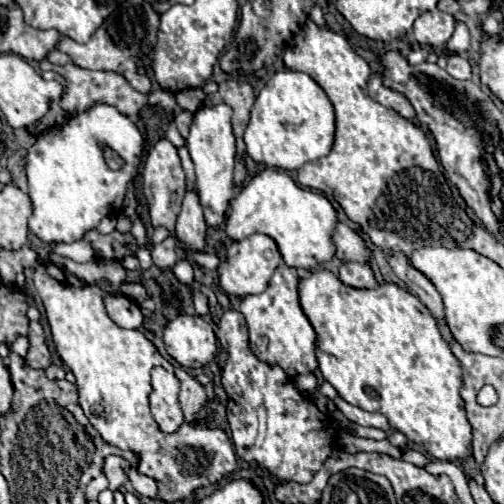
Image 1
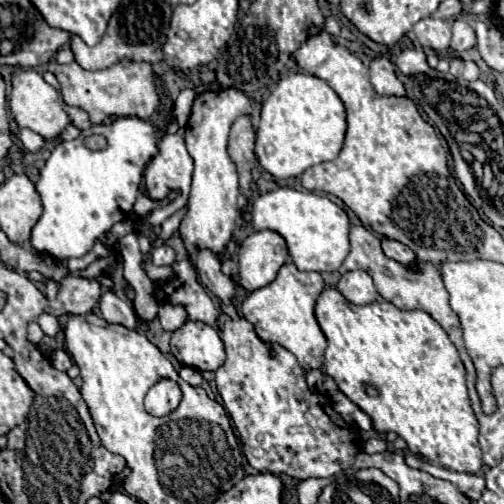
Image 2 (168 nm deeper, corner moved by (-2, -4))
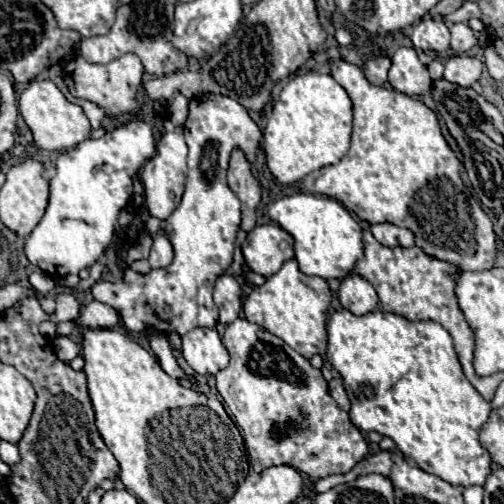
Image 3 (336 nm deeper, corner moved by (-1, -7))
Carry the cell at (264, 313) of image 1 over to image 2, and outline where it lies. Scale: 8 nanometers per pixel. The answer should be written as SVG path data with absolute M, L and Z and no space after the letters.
M286 262L272 284L252 292L242 302L242 314L250 324L254 324L258 338L266 344L278 342L290 350L298 358L298 364L304 372L322 368L324 360L322 354L326 348L326 336L314 318L314 302L324 286L326 284L318 272L300 272L292 262Z

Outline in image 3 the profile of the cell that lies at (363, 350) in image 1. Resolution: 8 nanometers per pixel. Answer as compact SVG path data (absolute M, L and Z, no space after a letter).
M343 309L329 313L327 333L327 361L343 377L351 401L349 417L355 427L365 433L377 431L391 437L405 457L413 459L423 471L433 473L455 487L485 485L485 479L491 473L491 455L479 443L479 431L491 413L491 405L463 375L453 339L439 323L407 321L401 315L385 311L371 311L357 317Z

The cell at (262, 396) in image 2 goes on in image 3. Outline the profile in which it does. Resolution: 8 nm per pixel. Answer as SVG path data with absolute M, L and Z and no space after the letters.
M235 319L227 325L223 343L231 361L215 375L217 391L237 421L249 463L257 473L273 465L291 465L313 479L321 479L351 471L368 455L369 444L351 423L349 413L329 395L321 371L287 347L283 339L247 319Z

